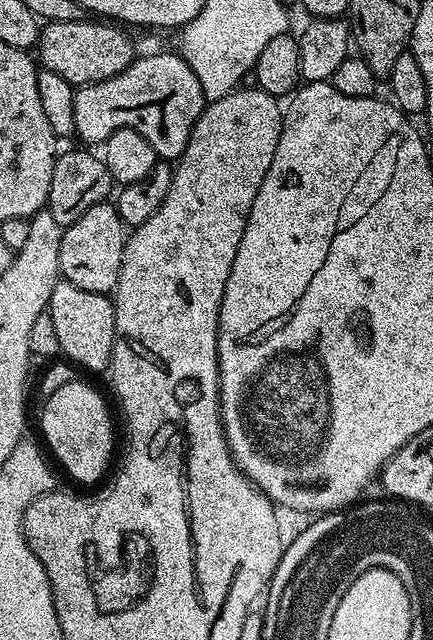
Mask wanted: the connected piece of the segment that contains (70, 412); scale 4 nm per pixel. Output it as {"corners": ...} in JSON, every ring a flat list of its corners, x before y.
{"corners":[[76,380,65,384,65,388,57,388,42,404,39,426,43,429,42,441,46,449,55,450,56,456,63,458,69,477,79,482,97,481,106,472,111,462,111,449,115,446,115,430,111,427,106,400,89,383]]}

